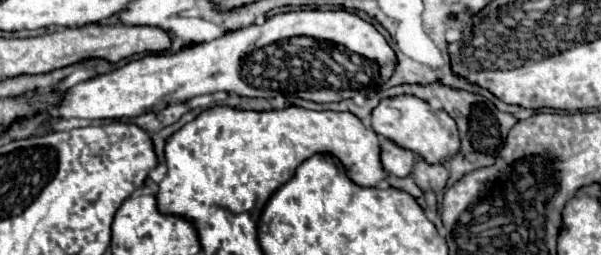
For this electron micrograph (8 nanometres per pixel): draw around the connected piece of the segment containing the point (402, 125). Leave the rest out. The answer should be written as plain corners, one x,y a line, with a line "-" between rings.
396,97
380,101
380,105
372,111
372,129
398,147
416,153
430,165
446,163
460,151
460,137
454,119
446,111
430,109
428,103
416,97

